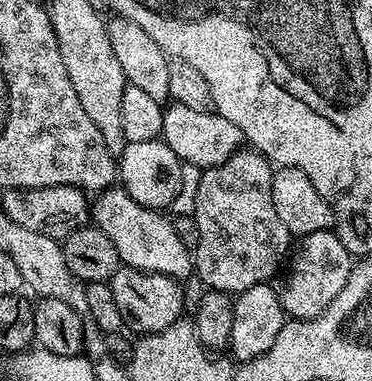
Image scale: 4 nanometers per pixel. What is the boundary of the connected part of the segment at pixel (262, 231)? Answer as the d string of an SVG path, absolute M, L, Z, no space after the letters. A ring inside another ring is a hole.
M241 148L230 160L203 171L197 188L194 220L196 234L200 239L194 244L194 274L200 277L209 290L220 290L233 296L246 292L255 286L271 283L276 269L289 257L288 241L290 235L286 224L278 220L278 212L274 212L274 196L272 195L273 163L263 154L251 149Z

